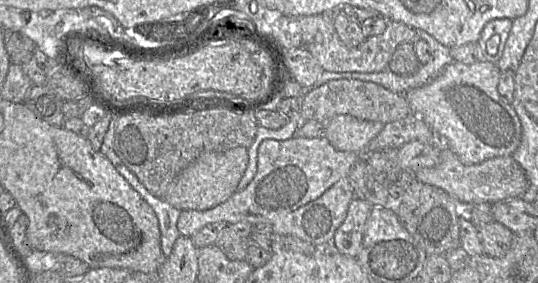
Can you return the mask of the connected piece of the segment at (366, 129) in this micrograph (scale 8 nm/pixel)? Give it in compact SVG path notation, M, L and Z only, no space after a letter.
M338 115L327 122L326 138L338 150L367 154L367 144L375 138L385 124Z

